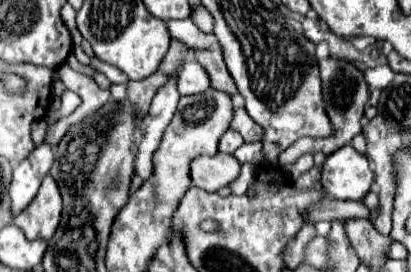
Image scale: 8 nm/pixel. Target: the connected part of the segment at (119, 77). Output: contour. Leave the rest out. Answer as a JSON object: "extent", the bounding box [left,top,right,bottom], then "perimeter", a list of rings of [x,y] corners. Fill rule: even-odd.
{"extent":[91,58,129,84],"perimeter":[[[91,58],[91,68],[95,68],[97,72],[103,72],[113,84],[123,84],[123,82],[129,80],[129,78],[125,76],[125,72],[121,72],[119,68],[113,68],[113,66],[109,66],[109,64],[103,64],[103,62],[99,62],[97,58]]]}

